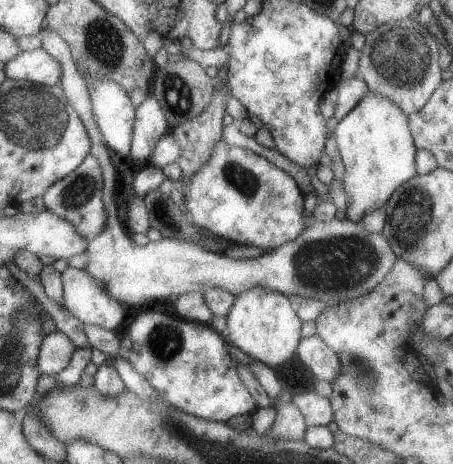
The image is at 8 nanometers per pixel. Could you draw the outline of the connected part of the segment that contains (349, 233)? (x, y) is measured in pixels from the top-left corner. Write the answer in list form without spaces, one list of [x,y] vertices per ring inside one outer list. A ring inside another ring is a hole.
[[[42,28],[37,35],[42,48],[61,64],[62,82],[59,86],[63,88],[71,107],[86,127],[92,143],[90,154],[99,160],[103,170],[103,201],[108,220],[104,232],[87,244],[87,267],[83,271],[87,272],[113,301],[127,309],[141,308],[146,302],[166,299],[172,294],[179,297],[186,293],[203,293],[206,289],[220,287],[237,295],[258,285],[286,296],[295,295],[303,299],[349,300],[372,292],[390,272],[397,256],[387,238],[382,233],[368,234],[358,224],[341,214],[330,222],[312,222],[297,239],[269,250],[259,258],[249,260],[233,260],[224,253],[210,252],[185,240],[163,237],[157,242],[143,246],[134,243],[131,235],[119,222],[115,205],[117,170],[111,162],[110,149],[96,124],[86,80],[79,73],[70,47],[57,32]]]

